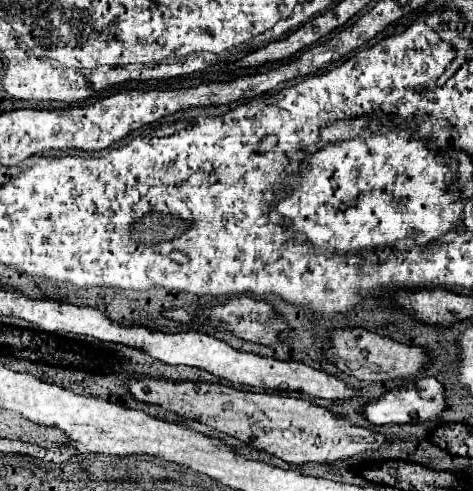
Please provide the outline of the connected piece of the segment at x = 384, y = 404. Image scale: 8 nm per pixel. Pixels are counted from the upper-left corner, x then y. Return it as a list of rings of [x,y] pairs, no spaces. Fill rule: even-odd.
[[[420,378],[412,380],[402,388],[388,390],[378,400],[368,402],[362,408],[362,416],[372,424],[410,424],[416,420],[434,420],[446,408],[444,386],[436,378]]]

